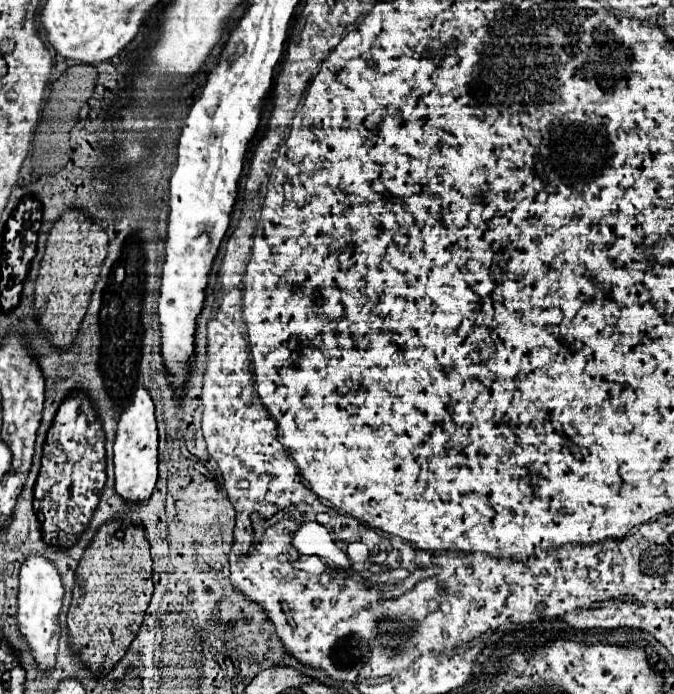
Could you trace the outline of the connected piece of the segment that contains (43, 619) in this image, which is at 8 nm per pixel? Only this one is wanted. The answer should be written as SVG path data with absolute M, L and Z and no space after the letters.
M31 553L19 573L19 611L17 611L17 623L19 631L25 635L27 643L31 645L33 657L41 669L53 669L55 667L55 653L57 653L57 641L61 635L59 627L59 611L63 603L63 583L61 575L53 561L49 561L45 555Z

